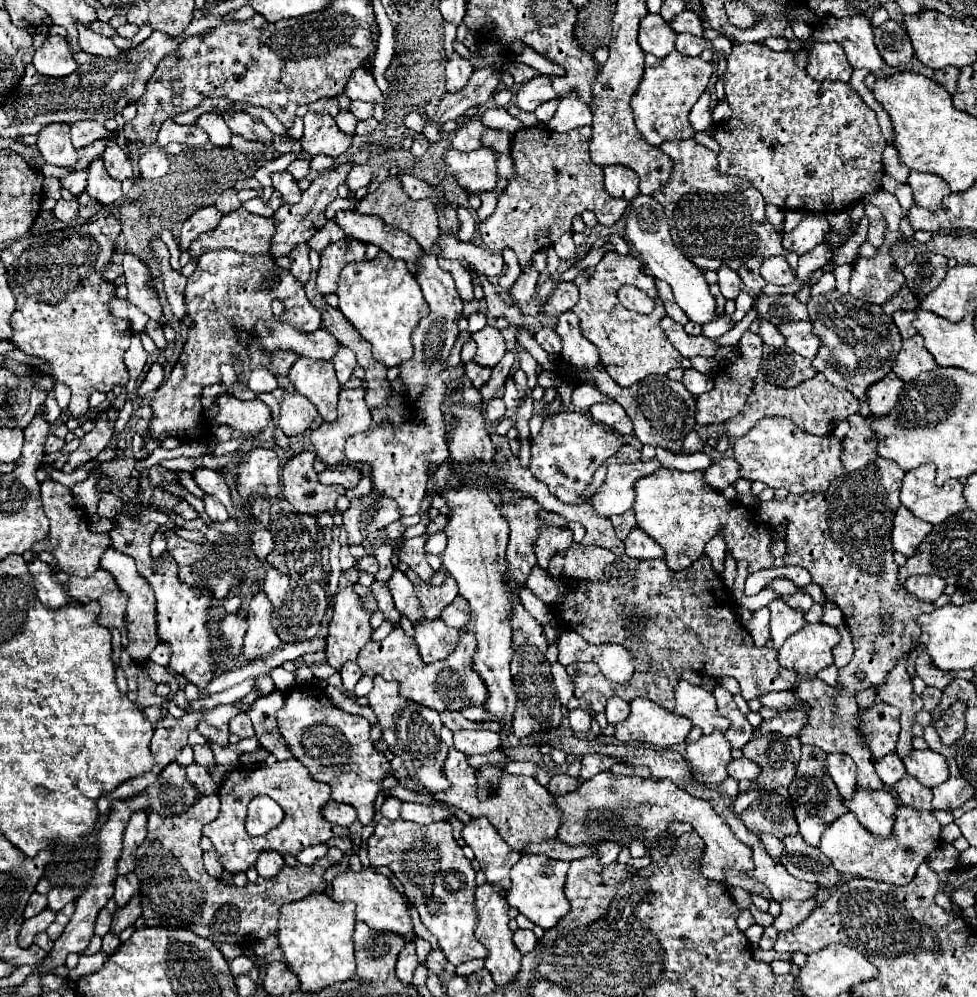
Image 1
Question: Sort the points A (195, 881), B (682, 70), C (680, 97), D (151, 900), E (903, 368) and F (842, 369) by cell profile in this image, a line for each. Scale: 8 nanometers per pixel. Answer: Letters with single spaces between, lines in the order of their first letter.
A D
B C
E
F

